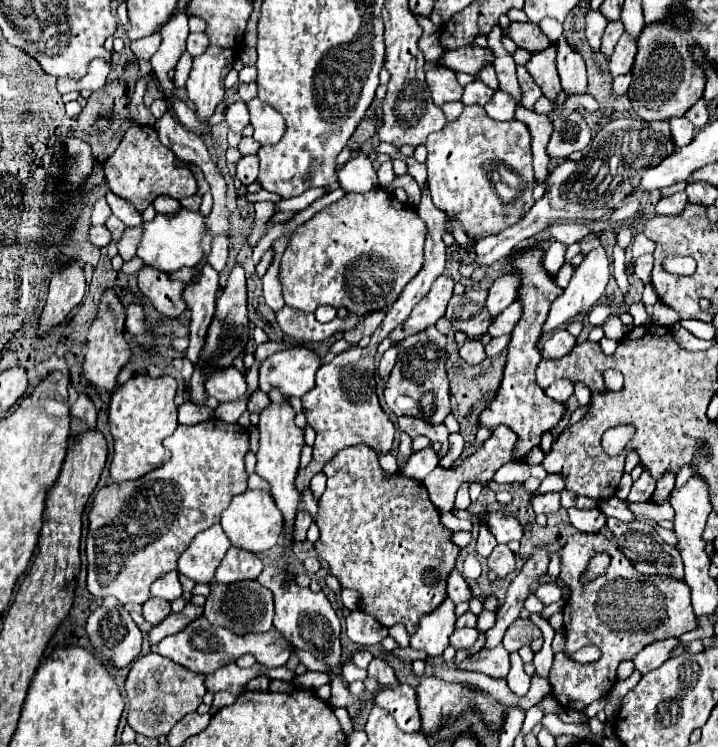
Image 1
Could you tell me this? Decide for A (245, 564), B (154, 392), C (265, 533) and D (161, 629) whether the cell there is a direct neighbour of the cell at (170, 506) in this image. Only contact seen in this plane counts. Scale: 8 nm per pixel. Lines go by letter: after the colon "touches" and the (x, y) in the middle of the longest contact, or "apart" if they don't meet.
A: apart
B: touches (155, 468)
C: touches (230, 503)
D: apart

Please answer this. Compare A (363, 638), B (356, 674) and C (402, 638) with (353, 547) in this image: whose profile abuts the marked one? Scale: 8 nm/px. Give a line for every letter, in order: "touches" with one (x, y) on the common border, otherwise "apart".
A: touches (374, 617)
B: apart
C: touches (402, 624)

